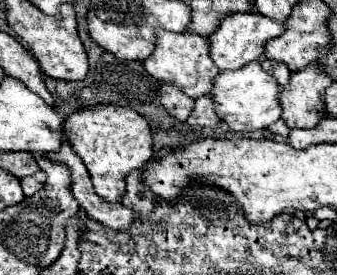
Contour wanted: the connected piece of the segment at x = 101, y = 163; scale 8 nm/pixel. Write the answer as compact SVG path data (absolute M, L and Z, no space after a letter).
M85 107L65 119L63 131L69 137L73 151L83 159L93 181L95 193L105 201L119 203L125 191L125 175L135 169L141 169L153 157L151 129L147 121L131 107Z

